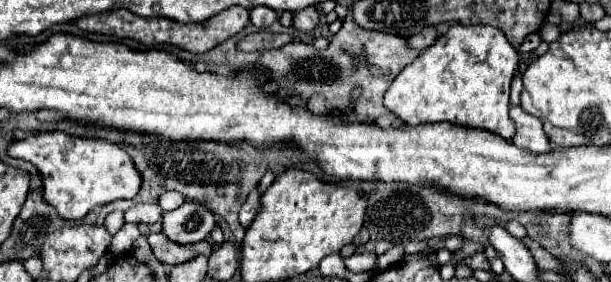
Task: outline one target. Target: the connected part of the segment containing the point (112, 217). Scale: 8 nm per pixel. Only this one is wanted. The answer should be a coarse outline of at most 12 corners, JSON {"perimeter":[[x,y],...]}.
{"perimeter":[[123,211],[105,217],[105,227],[115,235],[123,227]]}

